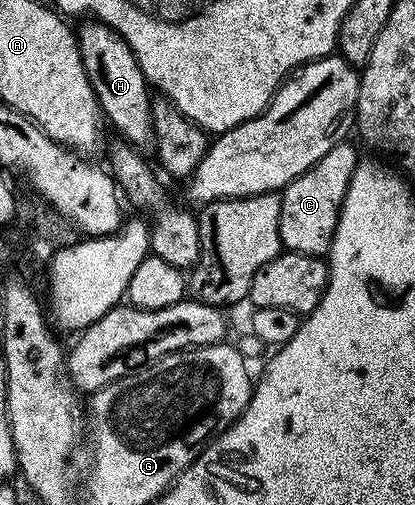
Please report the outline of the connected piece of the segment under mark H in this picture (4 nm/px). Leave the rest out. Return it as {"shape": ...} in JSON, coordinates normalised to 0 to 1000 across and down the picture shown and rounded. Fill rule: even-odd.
{"shape":[[[217,38],[183,59],[186,93],[202,141],[219,160],[234,204],[243,212],[246,230],[294,265],[306,283],[328,293],[366,281],[369,232],[366,198],[357,164],[330,115],[323,113],[313,89],[272,53],[258,51],[246,40]]]}

